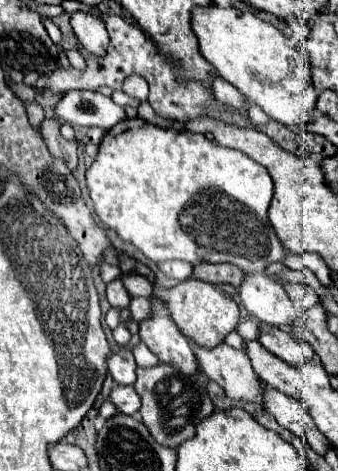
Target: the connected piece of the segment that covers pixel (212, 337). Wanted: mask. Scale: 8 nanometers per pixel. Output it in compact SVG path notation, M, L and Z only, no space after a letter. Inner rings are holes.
M194 277L178 283L172 289L154 289L154 295L168 303L168 309L178 329L188 339L204 347L216 347L218 343L222 343L224 337L236 329L238 319L240 319L240 309L234 299L230 299L218 285L212 285Z

